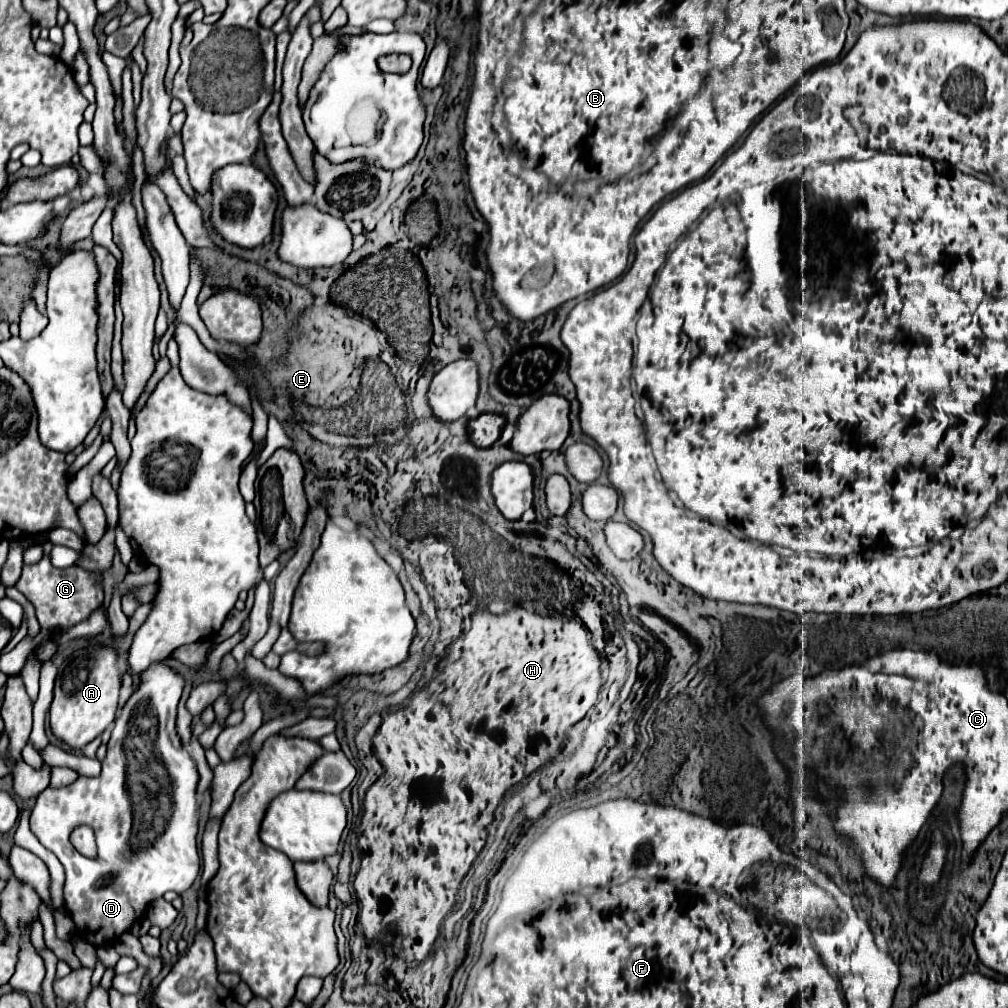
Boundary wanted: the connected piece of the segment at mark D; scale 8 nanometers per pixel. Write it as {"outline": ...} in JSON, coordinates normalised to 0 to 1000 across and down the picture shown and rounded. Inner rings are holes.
{"outline":[[[153,656],[151,660],[147,660],[147,664],[141,668],[139,672],[139,680],[137,684],[133,686],[133,689],[127,693],[127,697],[119,703],[115,715],[113,715],[113,723],[111,723],[111,731],[107,735],[107,751],[101,755],[101,767],[99,771],[77,771],[73,777],[65,779],[65,781],[48,781],[44,783],[44,787],[40,787],[40,791],[36,793],[36,799],[32,803],[32,809],[30,809],[30,822],[34,824],[34,828],[40,832],[40,836],[50,842],[58,852],[60,856],[63,858],[65,862],[65,876],[63,876],[63,894],[65,894],[65,902],[75,918],[75,924],[79,930],[83,930],[85,934],[89,934],[91,938],[101,938],[111,932],[117,932],[121,926],[129,924],[129,918],[135,914],[135,912],[141,912],[143,906],[145,906],[145,900],[149,894],[153,892],[159,892],[165,884],[175,884],[177,888],[183,886],[194,872],[196,868],[196,862],[198,862],[198,850],[196,850],[196,840],[194,840],[194,826],[196,826],[196,807],[194,807],[194,777],[196,777],[196,767],[194,767],[194,759],[192,755],[188,753],[188,749],[181,743],[181,737],[175,729],[175,723],[173,723],[173,715],[175,715],[175,699],[179,695],[179,689],[181,689],[181,682],[183,682],[183,674],[181,670],[167,662],[165,658],[161,656]],[[77,818],[89,818],[95,826],[95,836],[97,836],[97,850],[95,852],[87,852],[83,848],[79,848],[71,836],[67,834],[69,830],[69,824]]]}

